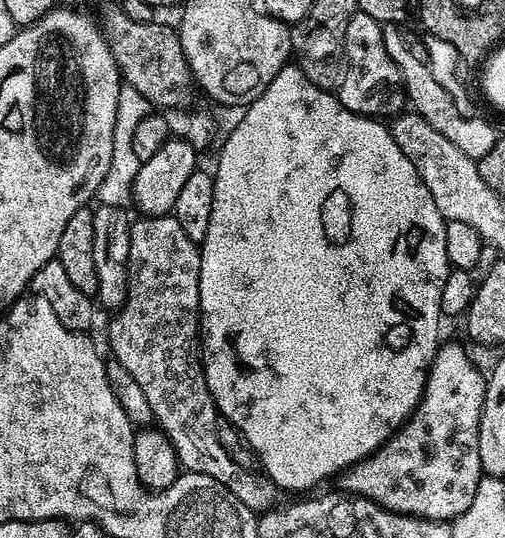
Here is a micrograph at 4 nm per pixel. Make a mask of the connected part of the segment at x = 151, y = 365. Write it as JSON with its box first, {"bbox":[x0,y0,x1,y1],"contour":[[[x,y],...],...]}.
{"bbox":[110,215,276,515],"contour":[[[173,215],[164,217],[139,216],[130,226],[130,287],[126,296],[126,302],[122,304],[121,309],[111,316],[114,318],[110,321],[110,349],[114,352],[112,354],[113,360],[119,361],[126,370],[131,372],[132,379],[136,379],[136,383],[140,383],[140,387],[144,387],[144,396],[148,399],[148,407],[152,407],[152,415],[154,416],[157,428],[161,429],[167,439],[174,444],[179,466],[183,470],[192,473],[208,475],[212,479],[216,479],[216,483],[224,483],[224,487],[228,487],[228,491],[232,491],[232,495],[236,495],[236,499],[240,499],[240,503],[244,503],[244,507],[248,507],[256,515],[261,515],[266,510],[275,508],[274,492],[276,492],[276,486],[274,482],[261,472],[255,471],[253,473],[250,467],[236,463],[236,459],[232,459],[232,455],[228,455],[228,451],[224,451],[224,447],[220,447],[220,439],[216,435],[216,423],[220,414],[214,405],[212,395],[208,391],[206,370],[204,368],[204,353],[200,348],[200,314],[198,308],[200,307],[201,262],[202,255],[199,246],[188,237],[184,227],[180,227],[180,223]]]}

